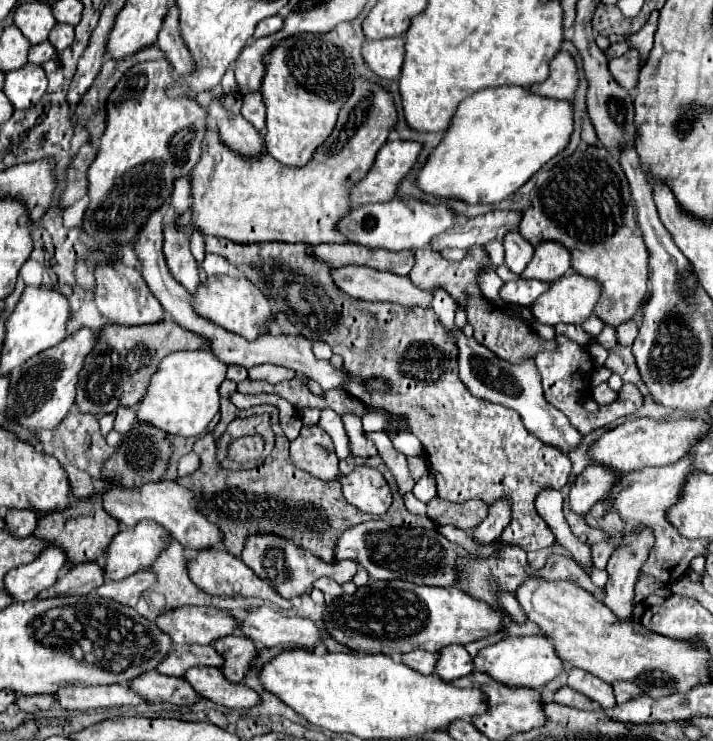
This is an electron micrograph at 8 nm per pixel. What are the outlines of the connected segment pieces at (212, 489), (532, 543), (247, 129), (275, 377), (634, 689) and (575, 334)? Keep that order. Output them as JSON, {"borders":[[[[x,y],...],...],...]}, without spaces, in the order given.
{"borders":[[[[263,404],[255,406],[251,410],[257,412],[269,412],[271,426],[277,438],[277,444],[273,452],[261,462],[259,466],[251,470],[225,470],[219,466],[215,458],[215,440],[217,434],[205,434],[195,442],[195,454],[201,460],[201,466],[185,476],[177,478],[177,482],[197,494],[201,512],[215,522],[221,532],[225,534],[223,548],[229,554],[241,556],[241,550],[245,548],[247,536],[251,534],[281,534],[283,538],[289,538],[293,544],[309,550],[323,562],[335,562],[333,560],[333,546],[337,544],[337,538],[351,526],[357,526],[365,520],[371,520],[369,514],[363,514],[355,506],[351,506],[343,494],[341,484],[337,482],[321,482],[313,478],[311,474],[299,470],[289,460],[289,438],[285,438],[279,422],[279,410],[275,406]]],[[[205,236],[205,250],[211,254],[221,254],[235,268],[239,268],[249,282],[253,282],[265,298],[269,298],[275,312],[283,312],[295,328],[309,340],[327,342],[333,354],[339,354],[345,362],[345,370],[357,378],[385,378],[391,384],[391,390],[381,394],[367,394],[359,382],[349,382],[347,392],[359,398],[363,404],[379,406],[395,414],[405,414],[409,430],[421,440],[425,456],[431,464],[431,474],[437,480],[437,496],[449,502],[463,502],[469,498],[479,498],[485,504],[493,506],[497,500],[507,500],[511,504],[511,522],[501,532],[501,542],[509,546],[521,546],[521,550],[531,552],[555,542],[553,532],[545,520],[535,510],[535,498],[547,488],[561,490],[569,482],[571,462],[567,455],[557,447],[544,444],[540,439],[531,436],[519,414],[511,408],[479,400],[469,394],[467,386],[457,374],[457,340],[445,326],[433,308],[425,310],[423,306],[405,308],[393,306],[387,302],[365,302],[353,300],[343,294],[331,280],[329,266],[309,256],[305,244],[289,242],[259,242],[259,244],[239,244],[227,238]]],[[[215,98],[211,100],[209,116],[215,118],[219,136],[229,150],[241,154],[243,158],[261,158],[261,154],[267,154],[263,136],[255,130],[255,126],[249,126],[249,122],[241,116],[229,116]]],[[[261,364],[261,366],[249,370],[251,380],[265,380],[269,384],[277,384],[277,382],[293,378],[293,376],[295,376],[293,370],[287,370],[287,368],[277,366],[277,364]]],[[[615,682],[613,690],[615,690],[617,704],[629,702],[629,698],[637,698],[637,694],[643,694],[643,690],[633,682]]],[[[561,324],[561,326],[555,326],[557,334],[565,334],[567,338],[579,342],[581,346],[587,346],[587,342],[591,340],[591,334],[585,334],[585,330],[577,324]]]]}

